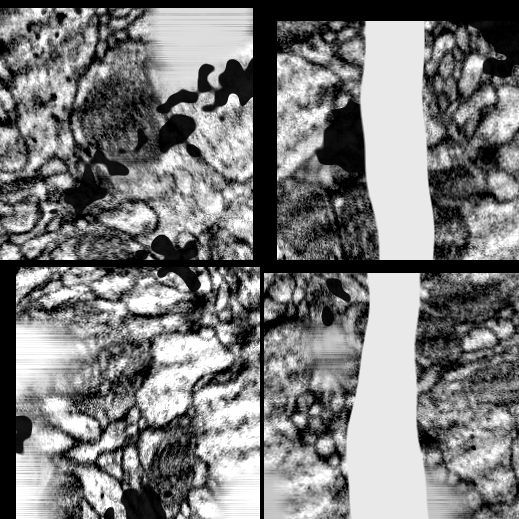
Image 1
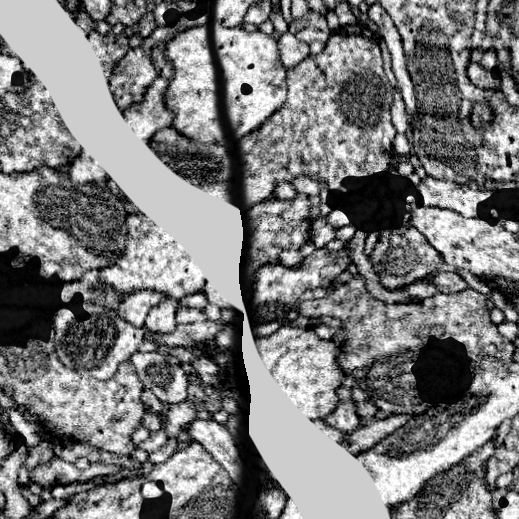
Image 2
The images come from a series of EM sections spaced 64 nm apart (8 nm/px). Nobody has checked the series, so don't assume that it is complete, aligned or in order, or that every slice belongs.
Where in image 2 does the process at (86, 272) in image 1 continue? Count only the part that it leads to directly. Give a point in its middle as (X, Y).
(403, 255)

